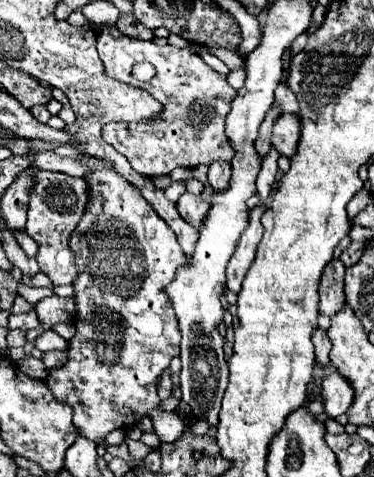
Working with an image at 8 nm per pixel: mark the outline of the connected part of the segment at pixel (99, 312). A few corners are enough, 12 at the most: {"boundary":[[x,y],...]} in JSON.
{"boundary":[[85,151],[75,337],[45,385],[81,437],[153,419],[179,357],[175,233]]}

